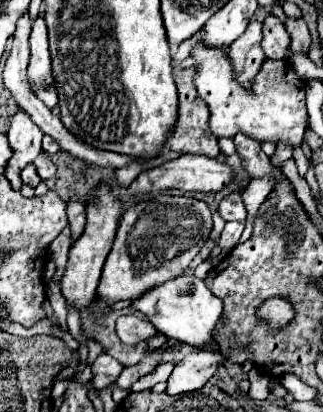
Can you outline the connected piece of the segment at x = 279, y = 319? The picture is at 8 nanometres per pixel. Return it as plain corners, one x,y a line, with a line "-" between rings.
269,298
267,302
263,302
257,310
257,318
261,318
269,330
281,330
285,328
295,316
295,310
289,302
289,298

